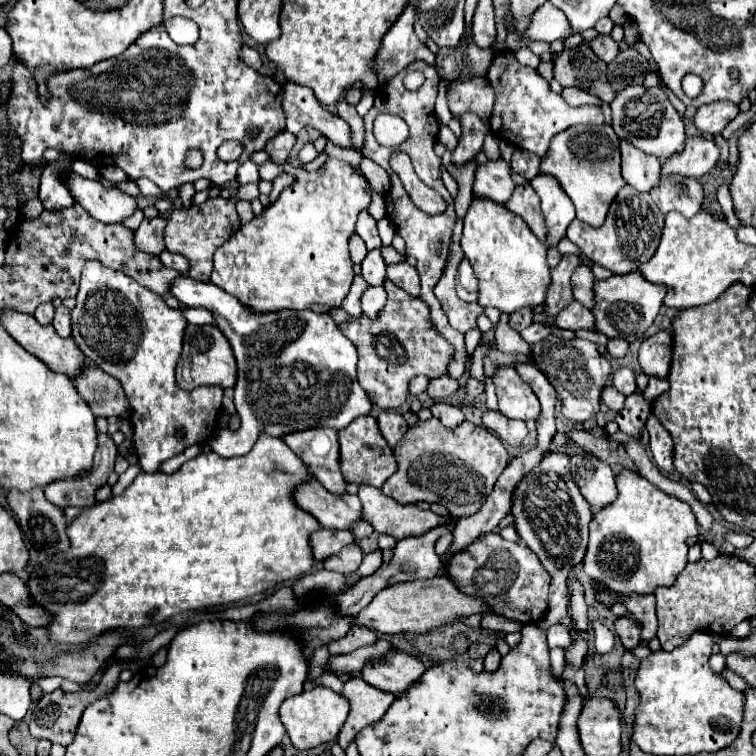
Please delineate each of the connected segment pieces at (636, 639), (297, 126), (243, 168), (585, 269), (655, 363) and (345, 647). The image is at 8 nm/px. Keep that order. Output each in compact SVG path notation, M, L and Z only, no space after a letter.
M618 617L614 621L614 629L616 635L620 639L620 643L630 651L640 643L640 625L628 617Z
M286 83L282 109L286 115L286 131L296 135L304 127L314 127L336 145L350 147L348 125L340 117L326 111L320 101L316 101L312 89L296 83Z
M246 161L240 165L238 169L238 177L236 177L240 183L256 183L260 181L260 175L258 175L258 165L254 161Z
M580 263L576 269L574 269L574 275L572 275L572 291L574 291L574 297L588 309L592 309L592 281L594 281L594 275L590 271L590 267L586 263Z
M658 331L656 335L642 341L638 351L640 367L646 375L666 377L672 359L672 335L668 331Z
M354 625L346 637L342 637L340 641L334 641L328 645L328 651L330 655L344 655L344 653L350 653L358 647L364 647L364 645L372 645L372 641L376 641L376 633L372 633L368 627L360 627L360 625Z

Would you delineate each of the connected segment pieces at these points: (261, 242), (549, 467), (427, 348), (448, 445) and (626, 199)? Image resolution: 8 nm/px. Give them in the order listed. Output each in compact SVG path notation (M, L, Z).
M328 159L314 173L290 165L286 171L298 177L296 183L214 253L210 281L254 313L282 309L328 313L342 305L354 279L348 239L358 213L370 203L368 185L352 165L338 159Z
M550 451L542 457L542 461L528 473L512 493L512 515L514 527L520 539L538 555L544 569L552 575L550 595L548 595L548 609L536 627L548 631L552 625L564 625L572 637L570 647L566 649L566 665L572 669L580 669L588 651L588 641L580 635L574 625L574 619L568 613L568 575L574 563L580 563L586 553L588 543L588 523L592 521L592 511L586 499L580 495L574 481L568 477L570 461L568 455L562 451Z
M390 281L384 283L384 289L388 293L388 303L378 315L378 321L370 321L368 317L354 319L350 317L346 323L338 325L340 331L354 343L358 349L358 381L368 391L372 401L380 405L382 409L396 409L400 407L408 397L408 385L414 375L426 375L426 377L440 377L448 371L448 363L454 357L454 347L438 333L438 329L432 325L430 319L430 307L422 303L418 297L410 297L400 287L392 285Z
M434 417L410 425L394 447L394 457L398 461L398 471L384 483L384 495L402 505L420 501L438 503L444 505L452 517L476 513L508 465L508 453L502 441L484 427L464 421L454 429L446 429Z
M624 185L616 195L614 203L610 205L610 215L606 217L602 227L590 227L574 219L568 225L566 237L590 261L606 267L616 275L624 275L624 273L636 271L642 263L646 263L654 255L662 235L662 227L664 227L664 215L658 209L658 205L652 201L652 197L648 193L634 189L632 185Z

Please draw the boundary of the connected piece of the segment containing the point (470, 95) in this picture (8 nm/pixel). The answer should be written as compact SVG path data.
M476 77L464 83L456 83L448 91L448 107L454 117L472 111L482 121L490 121L492 105L494 105L494 93L492 87L488 87L486 77Z

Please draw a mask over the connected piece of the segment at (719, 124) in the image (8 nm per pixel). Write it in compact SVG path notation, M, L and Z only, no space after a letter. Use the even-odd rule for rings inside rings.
M716 101L708 103L704 107L698 107L698 113L694 117L694 125L700 133L708 135L720 135L722 129L740 113L740 107L732 101Z

